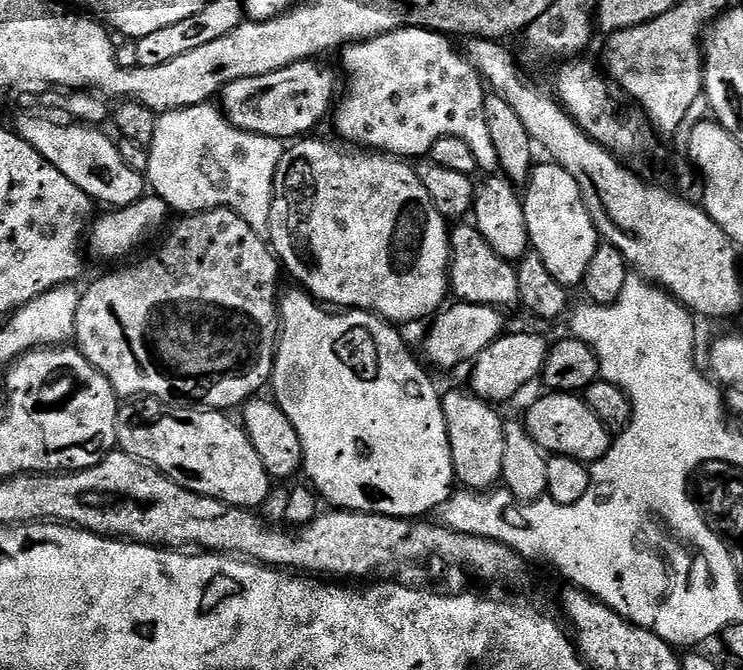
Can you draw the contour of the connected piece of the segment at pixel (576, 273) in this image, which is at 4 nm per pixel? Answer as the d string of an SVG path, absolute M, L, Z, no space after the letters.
M540 162L532 169L532 179L528 181L526 191L528 196L523 197L524 213L531 251L546 262L546 270L550 270L560 284L583 285L584 275L596 251L602 246L602 237L588 213L582 190L578 190L578 182L574 182L562 166Z

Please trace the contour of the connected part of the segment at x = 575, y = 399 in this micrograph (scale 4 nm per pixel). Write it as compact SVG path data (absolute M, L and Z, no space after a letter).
M549 391L548 396L536 400L528 408L526 427L530 438L545 454L552 456L569 456L585 466L597 464L610 450L614 439L613 433L602 426L598 414L590 410L583 395L570 392Z

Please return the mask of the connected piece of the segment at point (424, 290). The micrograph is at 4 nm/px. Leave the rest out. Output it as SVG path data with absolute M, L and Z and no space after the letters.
M301 139L287 149L286 156L290 163L279 173L272 199L272 213L266 236L283 271L287 275L289 272L300 283L297 285L313 300L336 310L370 312L374 316L379 316L381 320L387 320L396 326L405 326L404 324L410 323L411 320L420 320L423 316L433 315L432 317L435 317L445 307L444 299L450 296L450 263L452 261L450 228L449 225L444 225L447 224L446 217L434 206L426 186L420 180L419 171L408 165L411 163L387 154L369 154L364 150L349 150L339 143L336 143L337 145L327 144L324 140L312 139Z

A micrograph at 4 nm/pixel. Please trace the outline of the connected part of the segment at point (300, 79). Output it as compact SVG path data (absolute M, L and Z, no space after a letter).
M315 59L300 60L274 74L230 82L222 93L224 115L238 130L253 132L258 136L269 136L285 142L307 137L311 128L318 127L327 116L329 119L337 99L335 74L316 63L320 62Z

